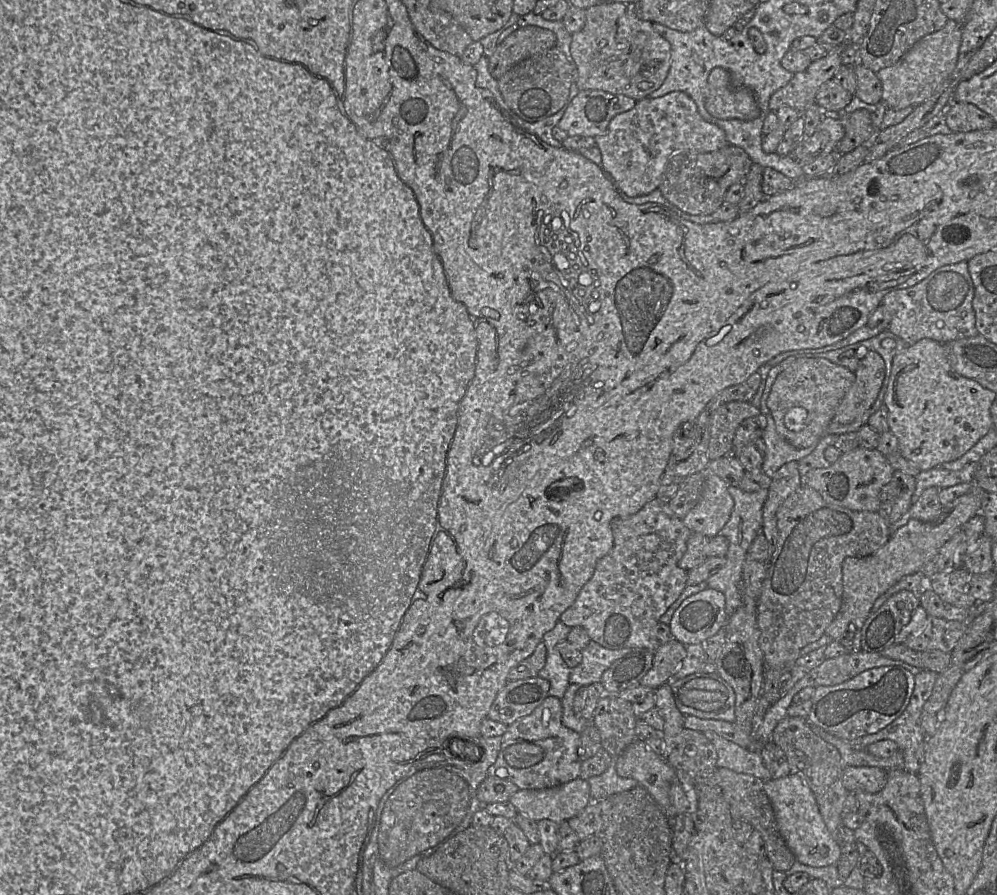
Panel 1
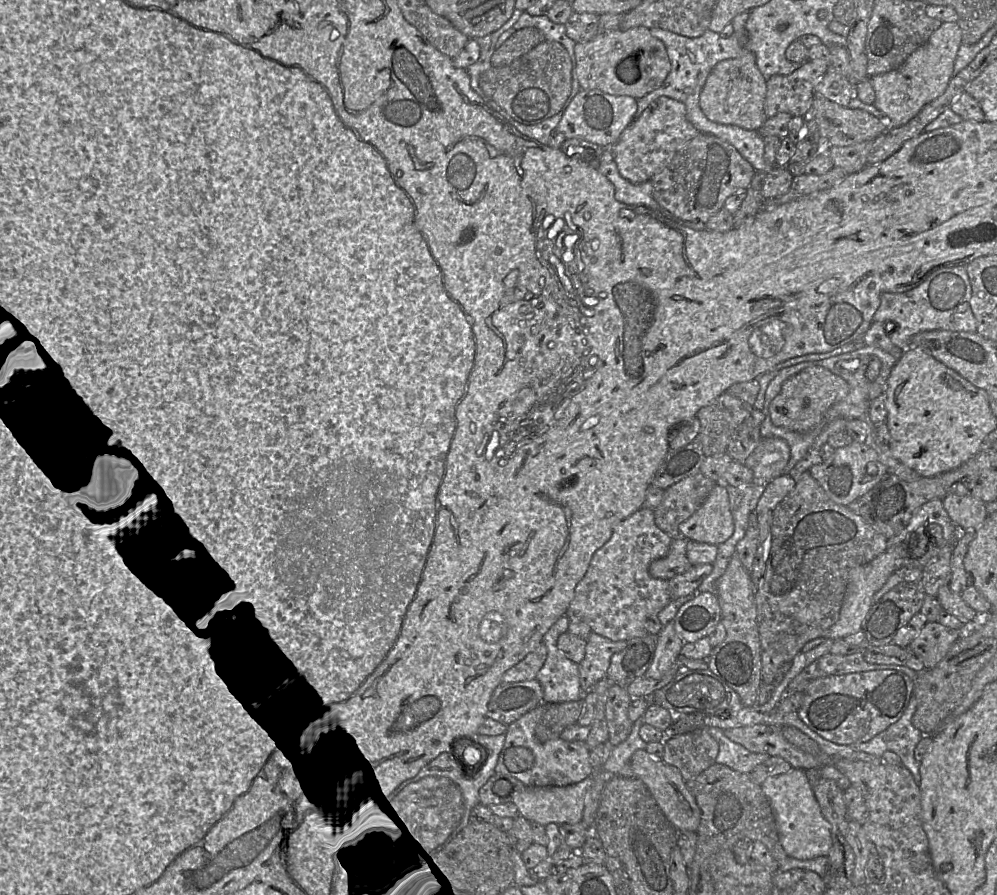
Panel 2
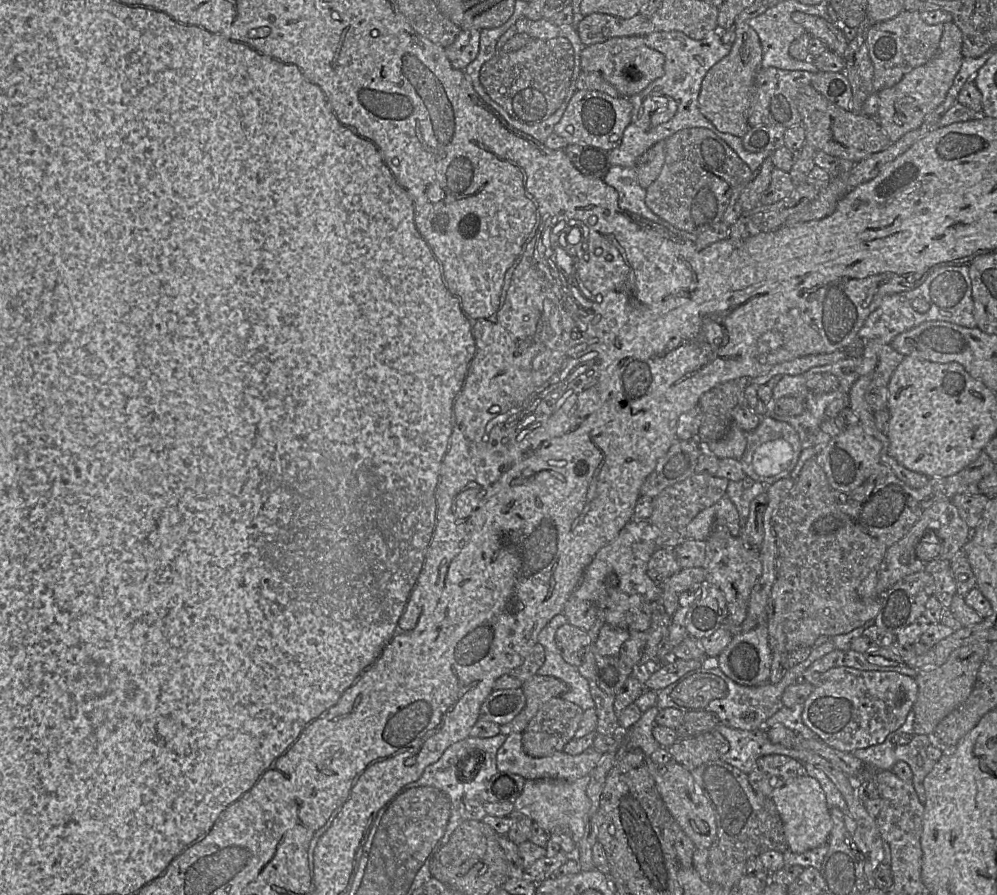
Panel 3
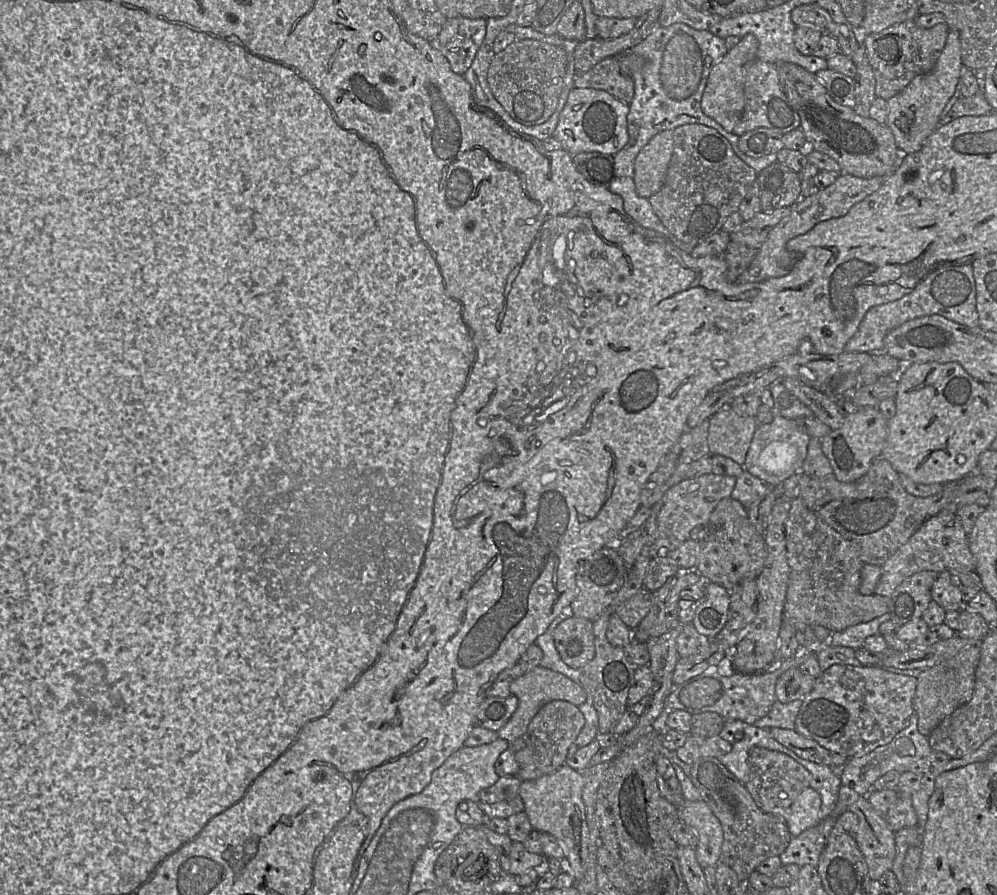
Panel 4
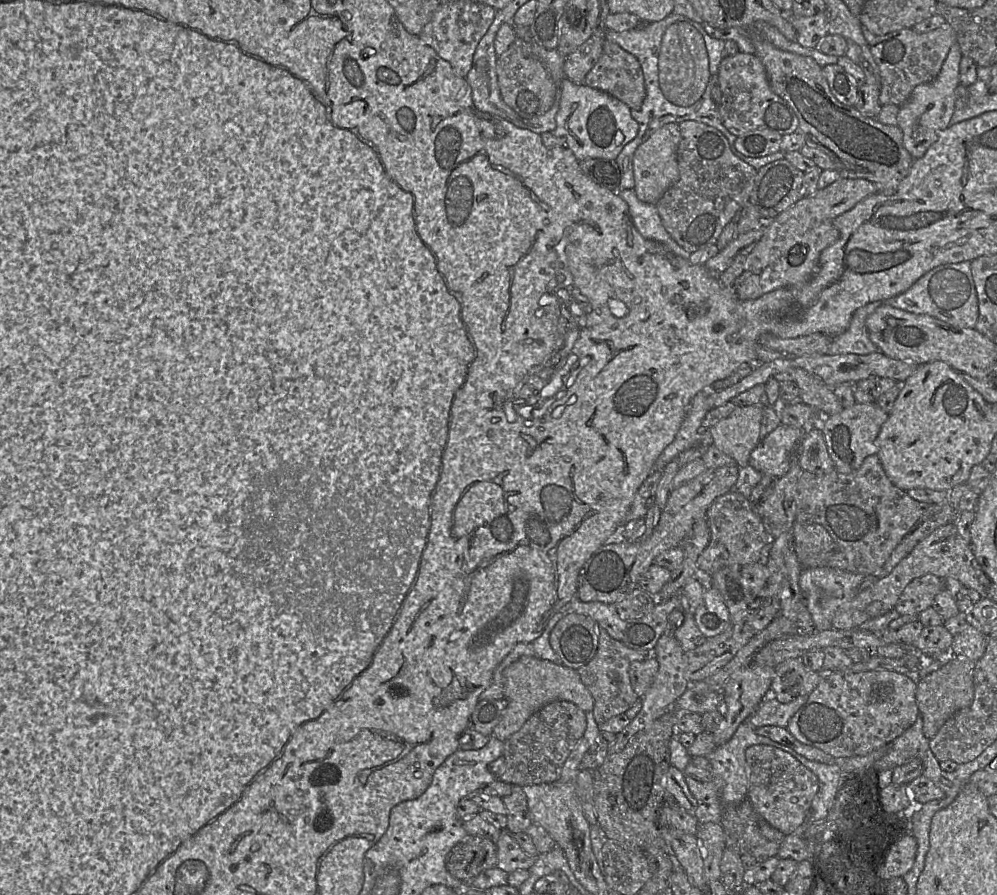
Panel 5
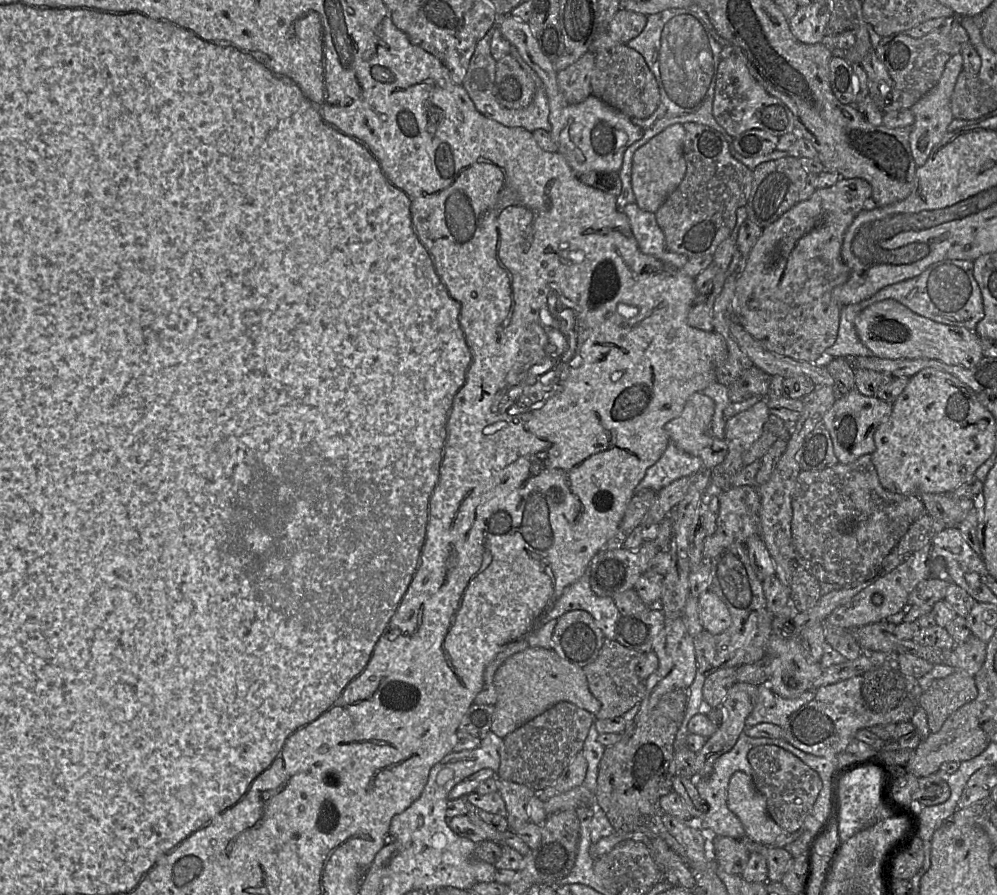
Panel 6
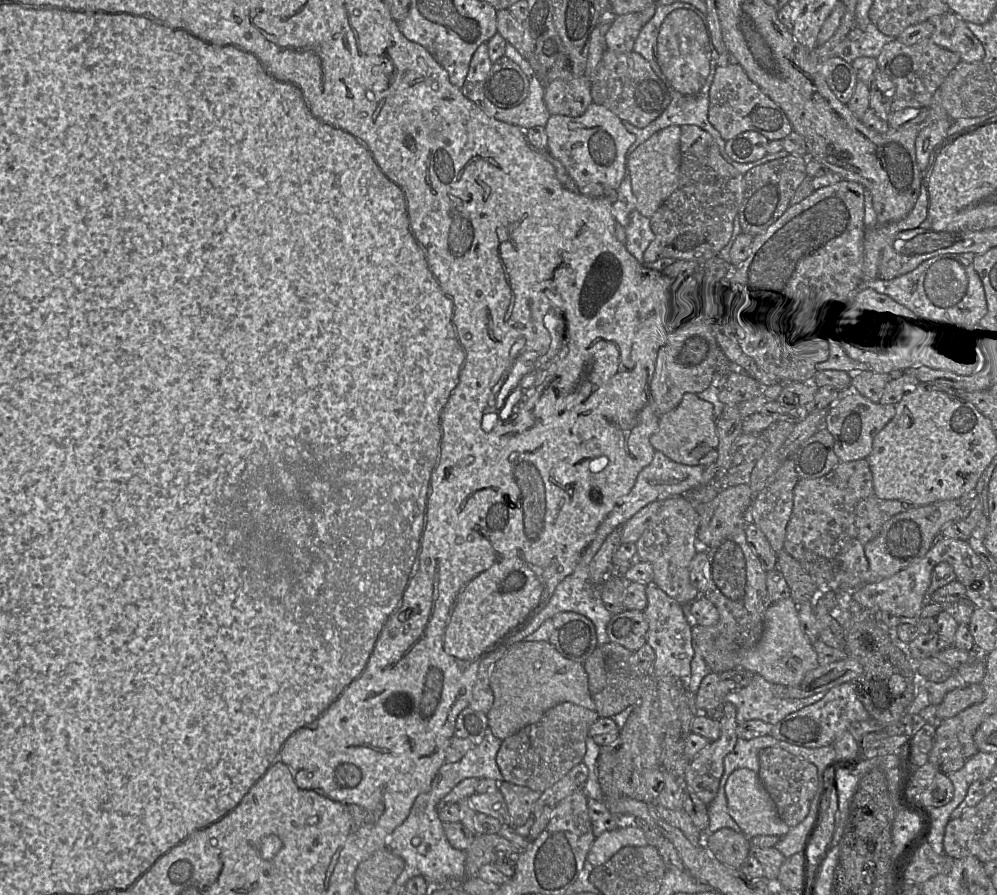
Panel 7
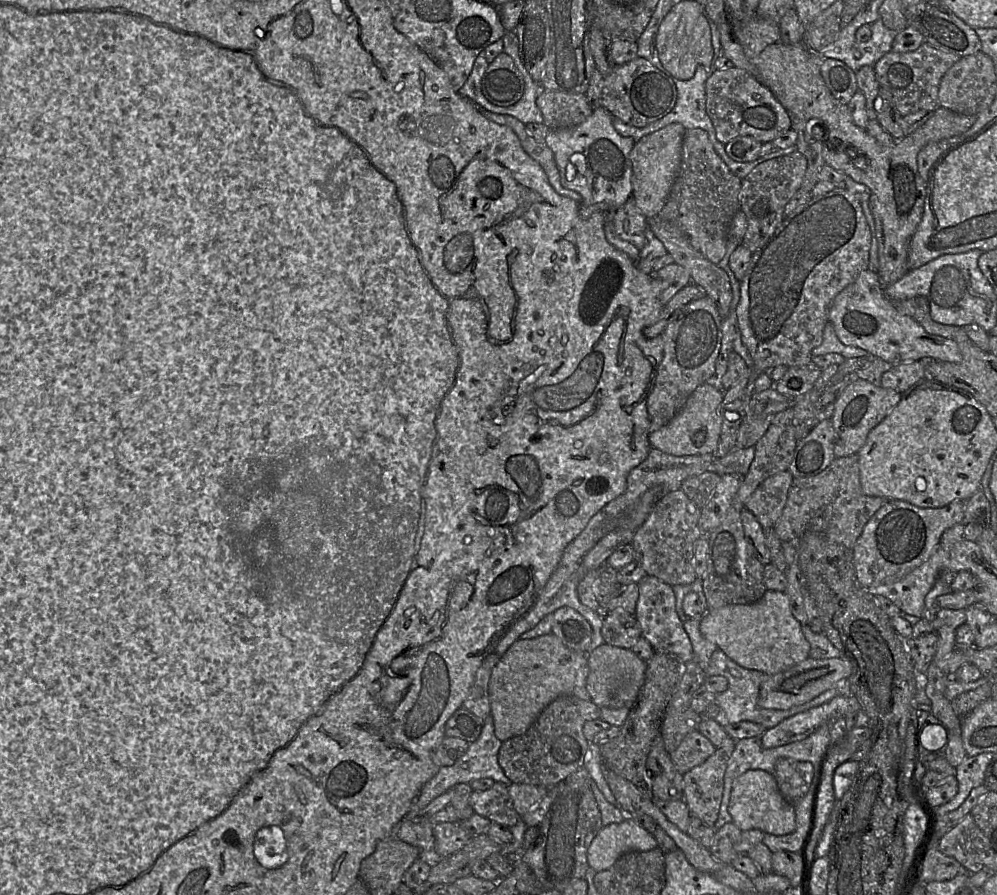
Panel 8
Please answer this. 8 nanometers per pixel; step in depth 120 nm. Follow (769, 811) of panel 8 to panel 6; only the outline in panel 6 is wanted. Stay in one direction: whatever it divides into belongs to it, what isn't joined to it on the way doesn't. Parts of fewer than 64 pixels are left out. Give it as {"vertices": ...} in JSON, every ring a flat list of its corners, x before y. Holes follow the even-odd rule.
{"vertices":[[736,771,730,778,728,808,740,819,746,837,772,846,785,832,767,813,766,799,755,788,751,775]]}

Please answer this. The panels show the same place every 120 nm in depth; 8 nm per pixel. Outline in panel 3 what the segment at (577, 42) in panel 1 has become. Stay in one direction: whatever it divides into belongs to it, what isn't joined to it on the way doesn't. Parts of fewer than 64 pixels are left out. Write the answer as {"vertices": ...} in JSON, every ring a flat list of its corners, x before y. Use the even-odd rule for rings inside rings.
{"vertices":[[642,36,614,37,605,42,585,46,580,55,581,70,599,72,613,85,621,97,630,98,664,74,665,57,649,48]]}

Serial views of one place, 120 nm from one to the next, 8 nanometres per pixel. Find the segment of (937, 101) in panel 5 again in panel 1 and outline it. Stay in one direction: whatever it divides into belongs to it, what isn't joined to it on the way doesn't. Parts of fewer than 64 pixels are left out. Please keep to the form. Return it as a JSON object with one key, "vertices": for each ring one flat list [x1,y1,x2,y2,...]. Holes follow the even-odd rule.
{"vertices":[[950,19,942,29,921,38,897,63,876,73,882,83,882,102,894,110,925,102,954,71,961,42,962,25]]}

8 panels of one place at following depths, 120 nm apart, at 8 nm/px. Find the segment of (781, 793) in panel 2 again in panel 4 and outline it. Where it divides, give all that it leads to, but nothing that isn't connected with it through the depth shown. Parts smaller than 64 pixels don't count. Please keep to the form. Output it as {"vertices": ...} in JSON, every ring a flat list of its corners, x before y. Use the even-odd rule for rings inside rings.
{"vertices":[[810,786,805,788,788,810,786,823,792,836,813,827,821,820,821,796]]}

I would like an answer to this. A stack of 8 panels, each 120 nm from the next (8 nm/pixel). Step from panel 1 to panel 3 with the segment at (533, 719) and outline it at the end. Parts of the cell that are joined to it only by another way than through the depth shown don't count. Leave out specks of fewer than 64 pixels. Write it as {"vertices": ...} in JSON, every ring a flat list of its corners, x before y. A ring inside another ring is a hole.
{"vertices":[[513,733,507,736,506,741,498,750,497,767,500,772,518,774,526,780,576,780,589,775,603,757,603,753,598,752,594,747,590,747,578,755,570,755,565,751,559,751,551,756,535,758,525,753,522,745,522,733]]}

